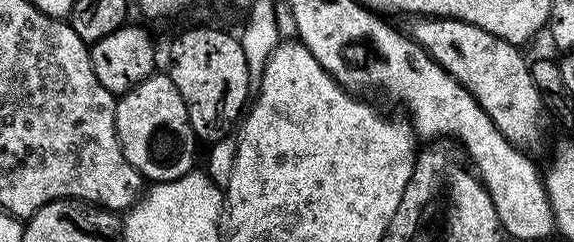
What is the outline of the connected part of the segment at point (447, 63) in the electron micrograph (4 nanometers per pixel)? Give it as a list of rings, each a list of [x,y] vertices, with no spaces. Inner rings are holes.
[[[414,17],[409,20],[409,23],[410,38],[415,43],[419,43],[449,75],[453,75],[458,82],[466,86],[468,93],[472,93],[474,100],[482,106],[484,113],[488,113],[488,117],[506,140],[515,145],[526,145],[522,143],[530,143],[537,137],[538,114],[543,114],[544,111],[542,94],[532,81],[528,59],[518,52],[521,50],[515,44],[488,33],[488,29],[480,29],[468,21],[459,19]]]

